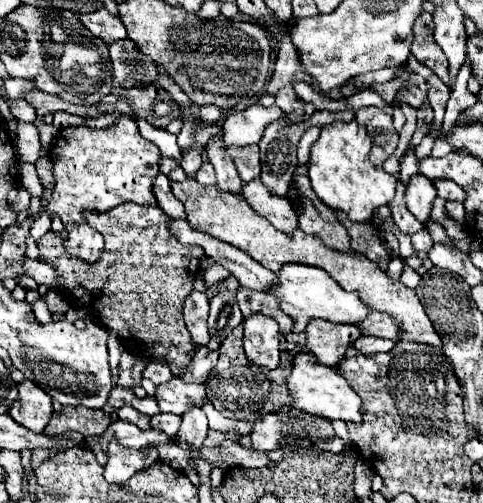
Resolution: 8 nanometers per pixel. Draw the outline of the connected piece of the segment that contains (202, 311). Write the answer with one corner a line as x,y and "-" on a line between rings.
191,292
183,300
183,320
185,326
197,346
207,346
211,340
207,332
207,316
209,316
209,300
203,292

